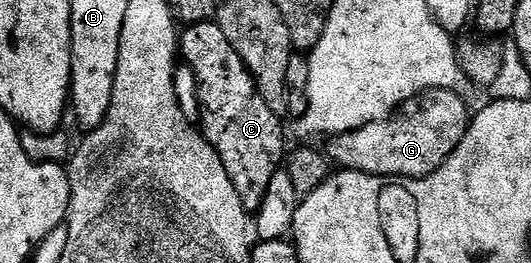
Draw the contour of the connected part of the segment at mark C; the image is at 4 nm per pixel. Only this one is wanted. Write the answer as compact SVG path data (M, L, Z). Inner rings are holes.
M215 22L188 25L180 33L179 52L184 63L185 60L189 63L189 68L193 71L194 78L197 79L197 96L201 99L199 124L203 129L205 139L219 154L235 190L241 196L243 206L247 210L260 208L271 178L282 167L287 156L285 132L281 129L282 117L276 116L271 110L271 106L267 106L267 102L263 102L261 92L257 88L253 76L247 70L243 58L239 58L235 46L231 46L231 42L227 42L227 34L223 34L223 30Z

